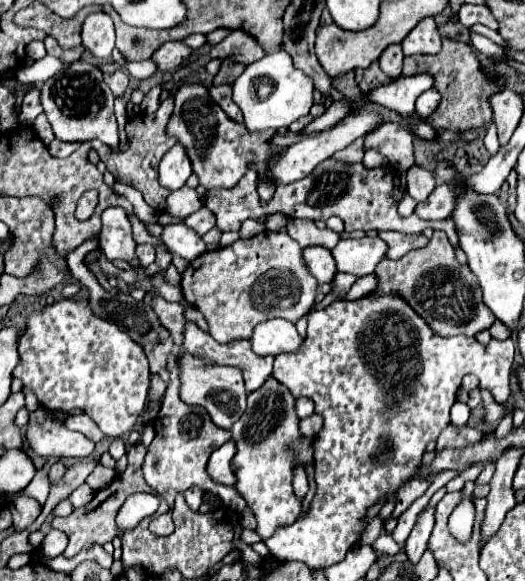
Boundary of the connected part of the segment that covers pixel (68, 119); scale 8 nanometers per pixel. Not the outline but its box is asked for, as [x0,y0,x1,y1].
[41,60,119,148]

